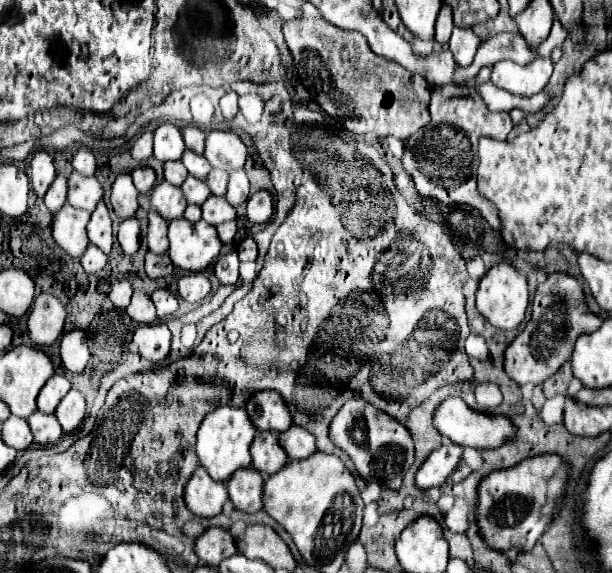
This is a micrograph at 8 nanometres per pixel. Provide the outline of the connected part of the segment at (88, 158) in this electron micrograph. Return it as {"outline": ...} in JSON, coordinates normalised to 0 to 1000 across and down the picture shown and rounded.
{"outline":[[[131,258],[121,276],[118,276],[118,290],[124,300],[137,304],[137,307],[154,307],[157,297],[157,276],[144,258]]]}

